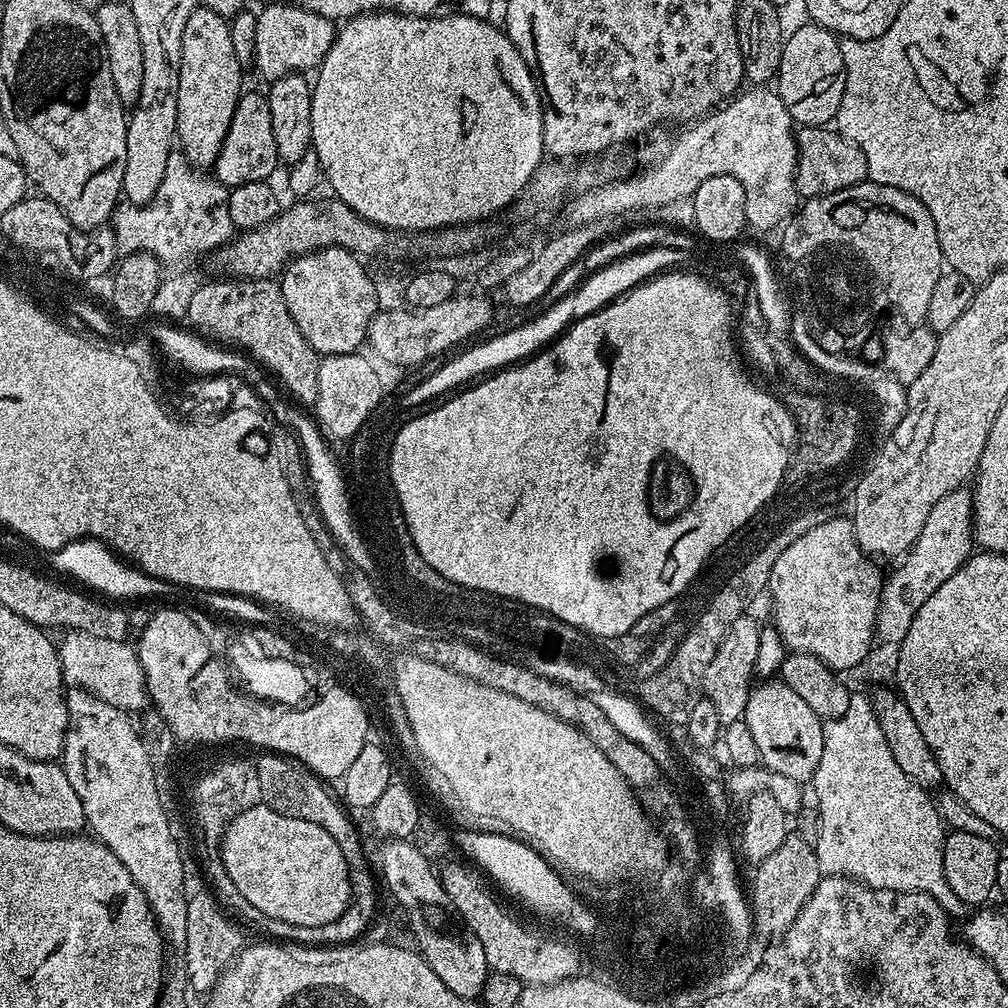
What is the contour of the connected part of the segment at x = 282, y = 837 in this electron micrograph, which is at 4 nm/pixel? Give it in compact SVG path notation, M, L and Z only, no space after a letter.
M261 803L230 821L220 844L220 852L226 874L239 893L246 898L246 902L272 919L280 919L284 924L313 928L334 922L348 909L352 899L349 857L341 844L334 842L334 838L330 838L330 834L326 834L326 830L314 822L286 818L286 814L278 814Z

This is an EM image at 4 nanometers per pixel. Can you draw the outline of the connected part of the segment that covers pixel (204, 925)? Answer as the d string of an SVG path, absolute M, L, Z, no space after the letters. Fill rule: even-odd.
M187 859L183 864L183 892L188 897L186 930L184 943L186 966L184 973L191 991L209 993L220 978L221 973L232 963L243 942L236 925L221 908L212 895L202 871L195 859ZM234 924L234 925L233 925Z

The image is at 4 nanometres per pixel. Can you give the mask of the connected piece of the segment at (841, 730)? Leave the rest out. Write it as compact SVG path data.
M853 691L850 706L846 706L846 714L825 723L822 758L810 784L816 787L814 800L821 814L821 833L814 845L821 873L850 876L861 884L869 884L871 888L930 894L930 898L940 903L949 917L964 918L969 915L969 905L963 904L946 882L946 870L942 866L946 825L940 819L935 799L910 778L906 778L898 762L894 762L894 754L890 754L890 746L886 746L882 726L878 726L872 701L867 695Z

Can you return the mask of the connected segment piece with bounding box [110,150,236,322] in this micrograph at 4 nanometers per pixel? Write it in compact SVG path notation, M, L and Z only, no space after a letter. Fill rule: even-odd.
M174 150L166 160L165 173L162 174L162 185L159 186L151 203L144 205L121 203L112 213L110 221L119 257L132 256L134 253L140 252L154 253L167 269L170 267L176 272L184 273L176 274L172 278L165 277L160 283L158 293L154 294L151 306L151 313L154 316L170 318L172 320L169 321L172 322L178 322L187 317L190 301L202 283L202 277L191 269L202 256L212 251L215 253L229 243L236 232L233 223L230 222L229 189L219 181L212 178L208 180L203 176L205 175L195 169L185 158L183 151Z

